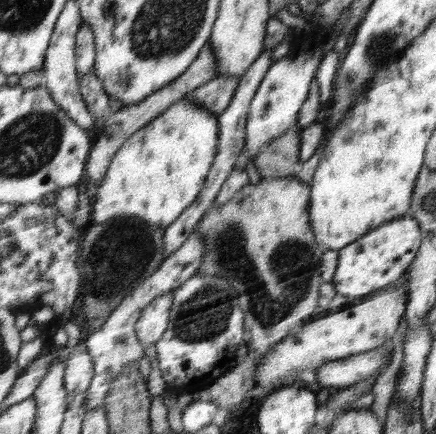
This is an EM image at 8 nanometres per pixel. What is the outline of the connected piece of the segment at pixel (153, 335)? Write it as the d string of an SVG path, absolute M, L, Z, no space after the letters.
M173 292L162 294L142 314L136 324L137 340L143 347L160 341L169 328L173 307Z

